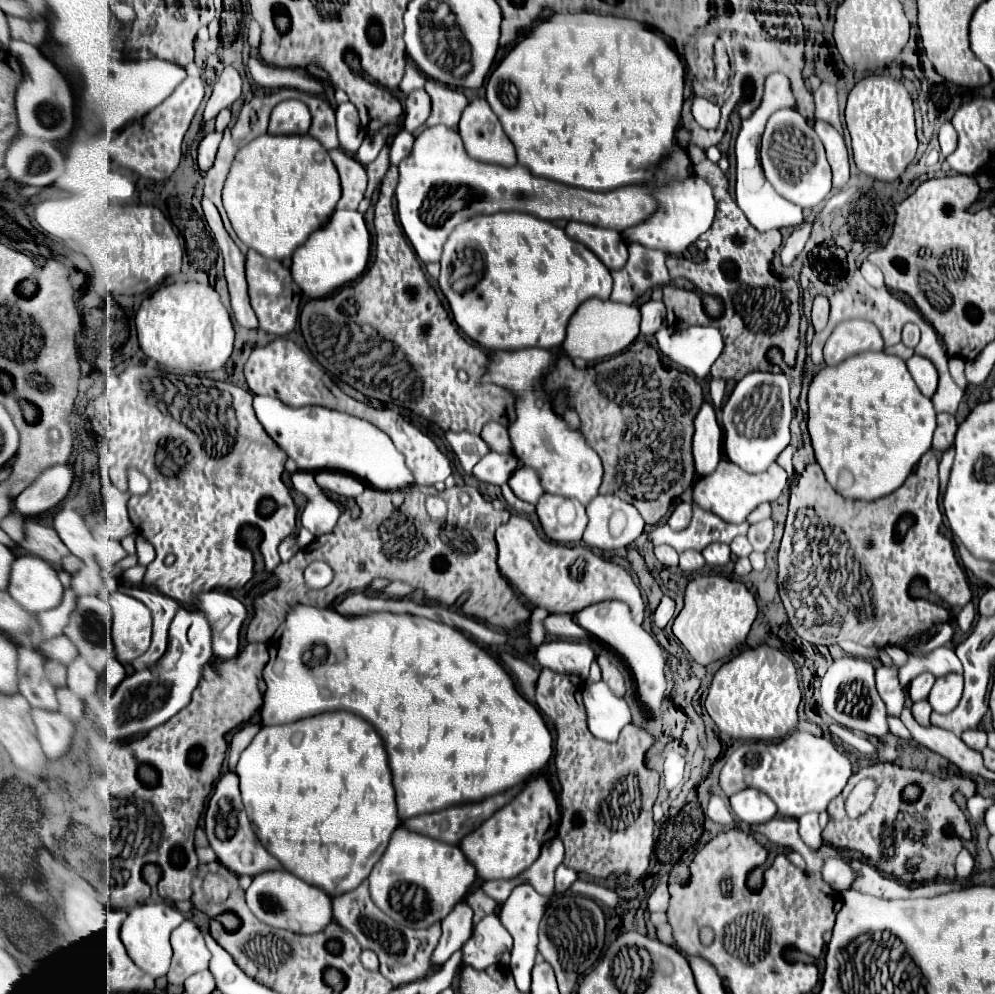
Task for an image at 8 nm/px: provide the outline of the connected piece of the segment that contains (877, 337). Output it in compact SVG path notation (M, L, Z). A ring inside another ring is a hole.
M849 319L839 323L823 349L827 365L837 365L843 359L863 351L883 351L883 337L879 329L865 319Z

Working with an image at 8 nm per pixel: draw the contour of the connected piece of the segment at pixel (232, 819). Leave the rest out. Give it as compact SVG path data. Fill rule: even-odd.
M225 773L217 781L215 791L213 791L207 811L205 811L205 833L209 839L209 847L217 855L217 861L237 875L255 877L257 873L263 873L263 871L283 869L283 865L279 865L279 861L271 853L267 853L265 847L259 843L259 839L247 819L247 813L241 803L241 795L239 795L237 773Z

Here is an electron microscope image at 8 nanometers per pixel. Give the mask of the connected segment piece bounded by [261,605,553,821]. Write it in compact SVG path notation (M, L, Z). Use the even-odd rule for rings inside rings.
M297 605L293 611L287 613L287 619L279 627L275 639L269 641L269 651L271 651L271 659L267 663L267 673L265 673L267 691L263 695L263 705L261 705L263 725L293 723L303 717L311 717L311 715L325 713L325 711L339 711L339 709L363 717L367 723L371 723L377 729L379 737L385 743L389 765L391 765L391 775L393 775L393 787L395 787L395 795L397 795L397 809L401 811L399 813L401 821L415 817L415 815L441 811L451 805L483 801L485 797L505 793L505 789L513 789L515 785L525 781L529 775L539 773L547 765L547 761L553 753L551 733L545 727L543 717L523 695L517 693L515 683L507 675L507 671L491 655L487 655L479 645L475 645L469 637L463 637L463 633L459 629L453 629L445 623L437 623L437 621L417 617L417 615L395 615L395 613L369 613L369 615L361 615L361 617L343 617L343 615L335 613L333 609L317 609L317 607ZM315 645L327 649L323 661L317 659L317 655L321 655L321 651L313 655L313 651L317 651Z

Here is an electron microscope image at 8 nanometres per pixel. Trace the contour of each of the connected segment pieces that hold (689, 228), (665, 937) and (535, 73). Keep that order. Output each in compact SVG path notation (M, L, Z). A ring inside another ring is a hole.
M698 175L685 180L672 180L663 187L657 187L659 208L647 223L633 227L633 241L647 245L649 249L661 249L667 255L683 253L691 243L699 239L713 223L716 214L716 201L708 182Z
M655 923L655 927L657 927L657 937L659 937L659 941L663 941L665 945L673 945L675 947L675 943L673 943L673 937L671 937L671 927L669 927L669 923Z
M583 11L555 15L517 43L491 73L487 101L515 145L519 165L525 165L537 177L605 193L635 183L653 183L655 169L669 157L675 143L683 89L685 67L676 51L657 32L633 19Z

